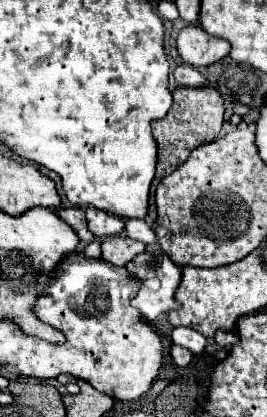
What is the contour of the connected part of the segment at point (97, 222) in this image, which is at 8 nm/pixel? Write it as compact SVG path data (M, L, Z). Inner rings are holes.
M87 208L87 224L95 236L113 236L125 230L125 220L99 208Z

